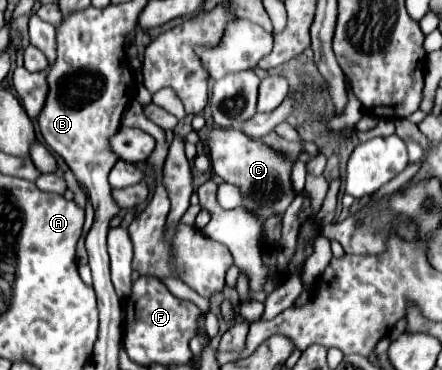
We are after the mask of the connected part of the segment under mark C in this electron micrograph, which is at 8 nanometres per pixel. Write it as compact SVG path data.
M224 128L210 130L208 148L213 173L225 182L236 184L242 190L246 210L252 210L262 222L266 222L266 218L272 214L282 216L286 212L286 208L294 200L290 184L292 162L288 160L288 156L274 152L262 142L250 140L240 130L224 130Z

